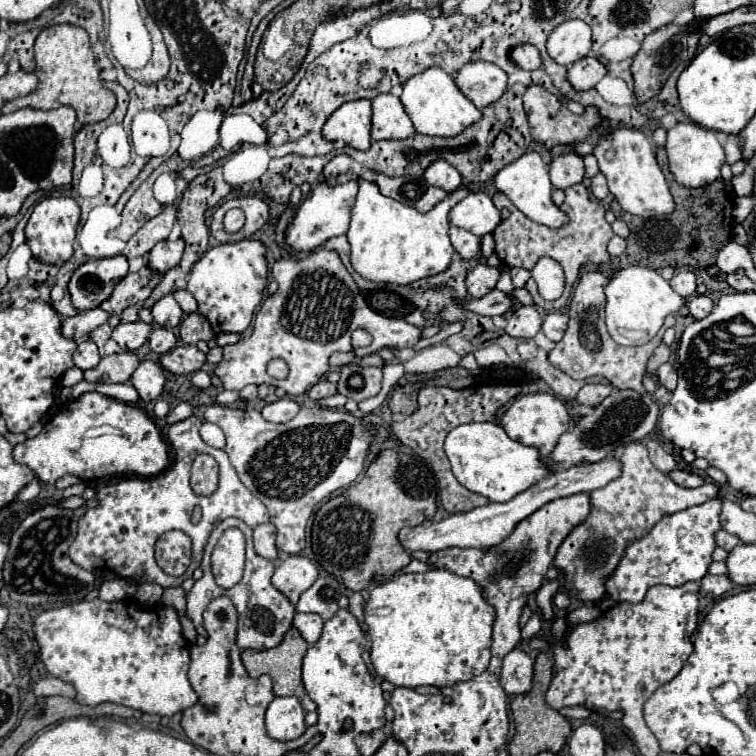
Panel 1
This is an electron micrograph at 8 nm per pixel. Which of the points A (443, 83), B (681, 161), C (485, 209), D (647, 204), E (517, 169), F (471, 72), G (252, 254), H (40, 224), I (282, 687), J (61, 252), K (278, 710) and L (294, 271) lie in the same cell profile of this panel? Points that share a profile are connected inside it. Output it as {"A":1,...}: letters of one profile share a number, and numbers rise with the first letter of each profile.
{"A":1,"B":2,"C":3,"D":4,"E":5,"F":6,"G":7,"H":8,"I":9,"J":8,"K":10,"L":11}

